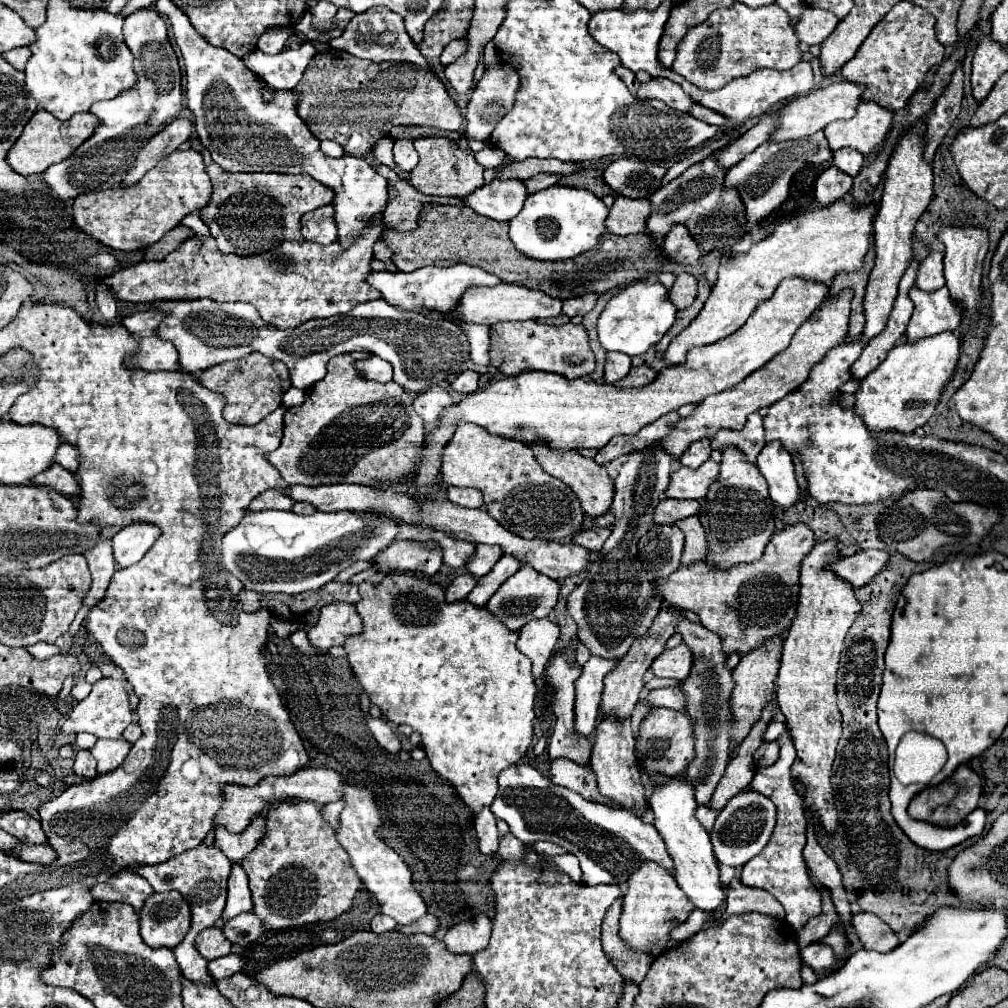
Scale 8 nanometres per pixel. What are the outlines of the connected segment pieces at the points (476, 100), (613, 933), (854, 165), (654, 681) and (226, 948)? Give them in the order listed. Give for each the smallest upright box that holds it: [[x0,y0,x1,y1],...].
[[464,58,520,142],[602,898,654,984],[834,148,864,176],[644,677,682,691],[196,928,232,960]]

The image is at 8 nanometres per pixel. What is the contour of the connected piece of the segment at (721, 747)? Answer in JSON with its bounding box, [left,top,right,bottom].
[674,610,732,806]

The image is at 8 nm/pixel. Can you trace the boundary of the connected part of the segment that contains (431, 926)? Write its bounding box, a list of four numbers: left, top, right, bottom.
[398,914,440,934]

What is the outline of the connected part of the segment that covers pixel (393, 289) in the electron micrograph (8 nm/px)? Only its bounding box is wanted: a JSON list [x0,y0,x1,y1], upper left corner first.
[368,266,502,316]

